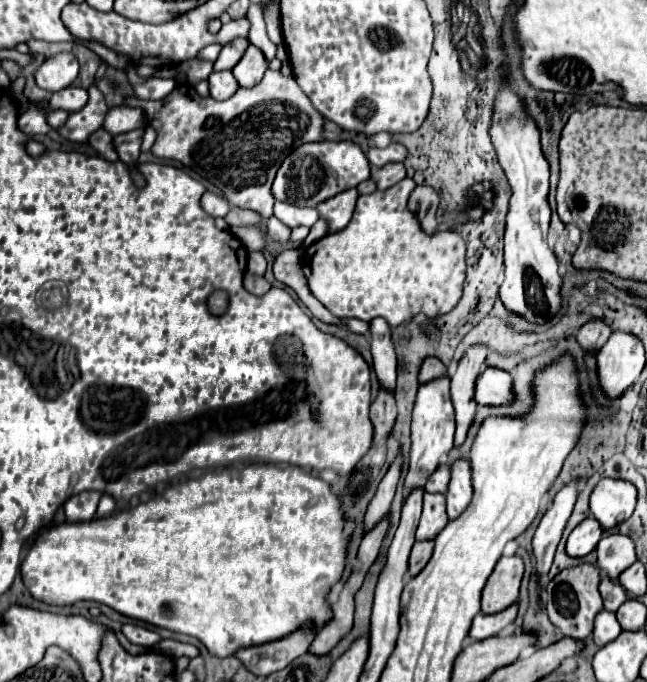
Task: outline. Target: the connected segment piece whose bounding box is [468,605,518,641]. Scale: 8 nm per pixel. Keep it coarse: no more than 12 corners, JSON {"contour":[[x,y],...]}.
{"contour":[[518,605],[494,613],[478,613],[468,637],[482,641],[514,623]]}

